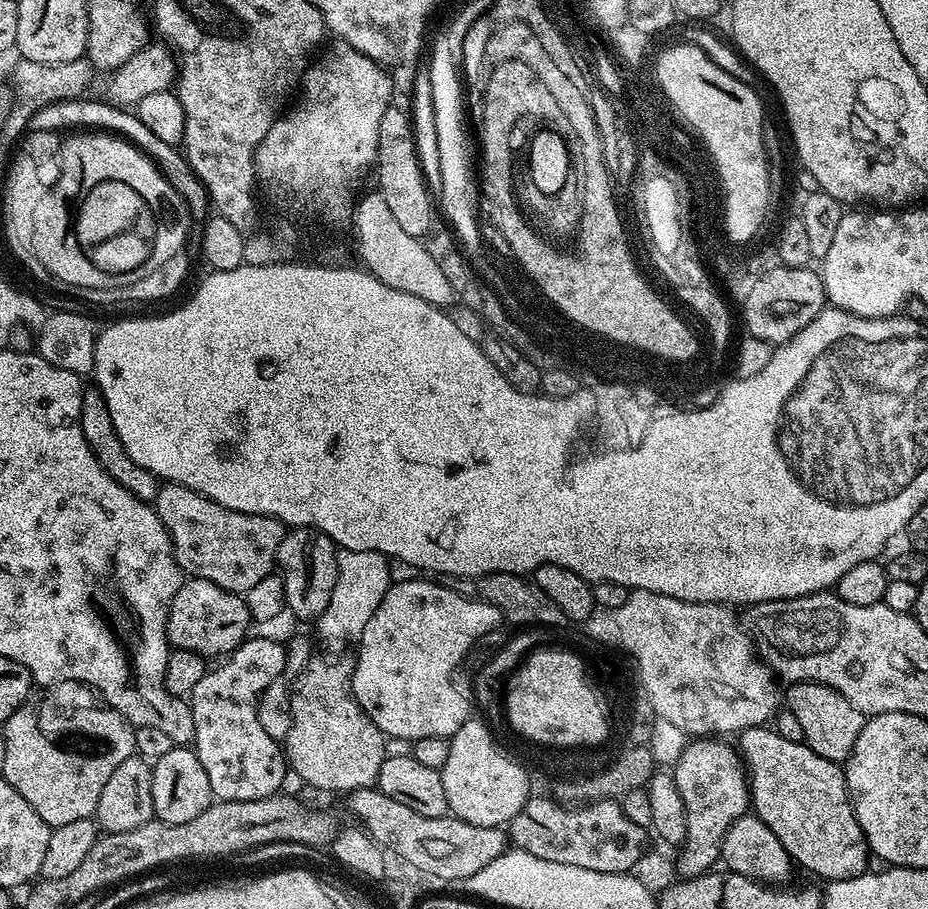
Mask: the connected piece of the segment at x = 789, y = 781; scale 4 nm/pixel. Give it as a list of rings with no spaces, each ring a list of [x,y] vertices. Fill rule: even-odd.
[[[768,726],[748,728],[739,733],[738,740],[738,751],[750,777],[751,811],[762,822],[766,822],[770,830],[774,830],[778,842],[786,846],[793,861],[799,867],[801,864],[806,871],[821,876],[824,882],[852,879],[863,873],[869,867],[870,853],[862,826],[858,826],[858,818],[852,809],[852,798],[848,795],[843,767],[835,760],[814,754],[814,750],[810,750],[805,743],[786,742],[786,738],[782,738]]]

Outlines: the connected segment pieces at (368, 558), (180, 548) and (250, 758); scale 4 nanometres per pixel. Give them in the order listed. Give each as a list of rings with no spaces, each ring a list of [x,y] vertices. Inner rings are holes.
[[[340,548],[336,554],[338,562],[338,578],[334,582],[334,594],[330,594],[330,606],[326,606],[326,610],[321,614],[318,627],[320,627],[320,636],[328,644],[333,644],[333,649],[340,650],[343,644],[359,641],[362,630],[366,630],[366,622],[370,622],[370,618],[374,618],[374,610],[378,610],[378,602],[382,602],[382,598],[386,598],[389,588],[393,582],[390,578],[390,570],[388,569],[389,557],[384,556],[380,552],[374,550],[346,550]]]
[[[161,483],[156,490],[154,507],[162,526],[172,539],[172,553],[181,572],[197,580],[209,580],[214,586],[222,586],[222,590],[246,593],[262,578],[273,575],[277,567],[276,555],[282,542],[286,528],[273,516],[262,514],[246,514],[238,510],[222,507],[218,502],[198,494],[181,484]]]
[[[254,636],[223,657],[217,668],[209,667],[190,697],[196,735],[194,751],[202,770],[206,770],[206,778],[210,778],[216,800],[246,802],[277,795],[283,789],[284,750],[266,734],[258,705],[270,682],[282,674],[288,654],[283,643],[268,636]]]

